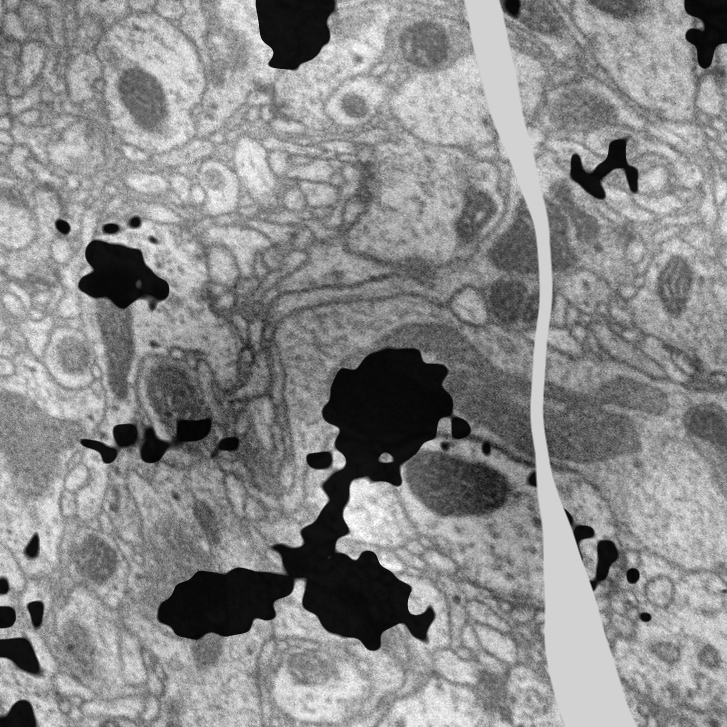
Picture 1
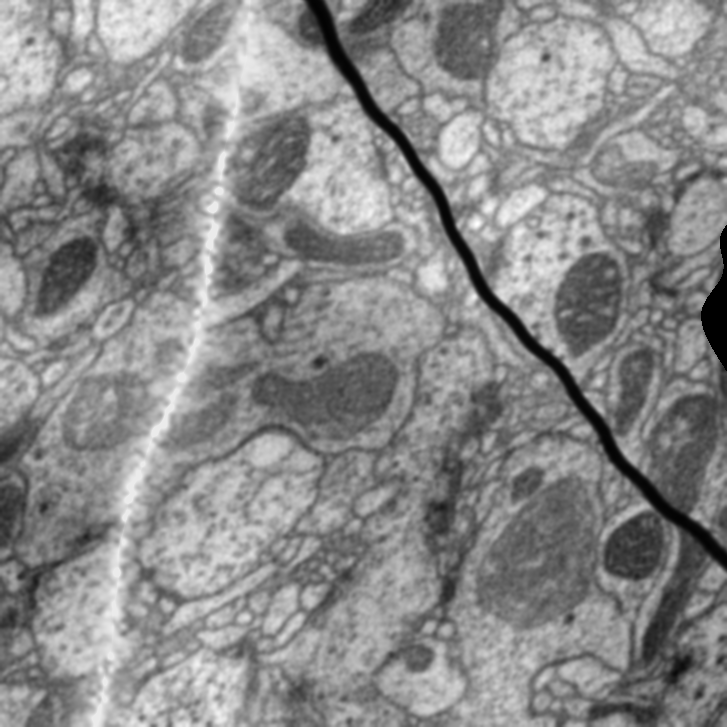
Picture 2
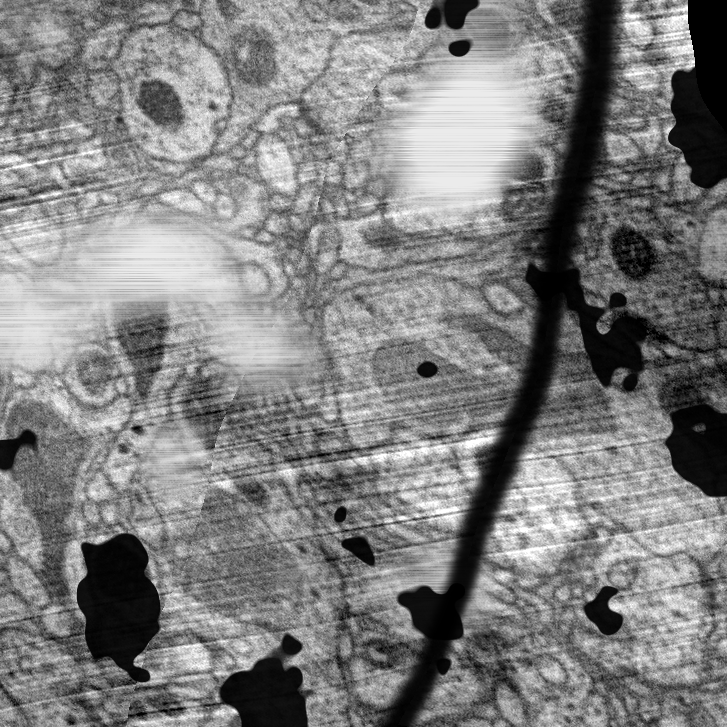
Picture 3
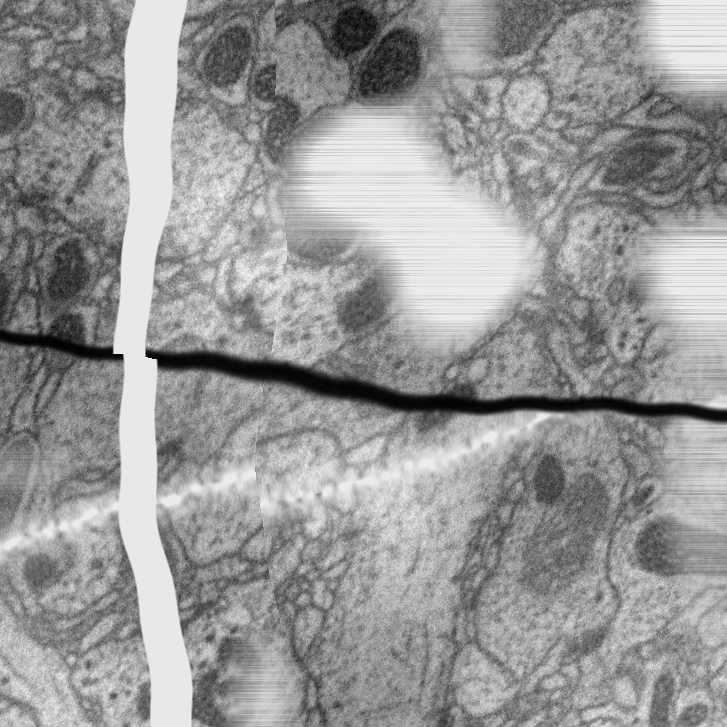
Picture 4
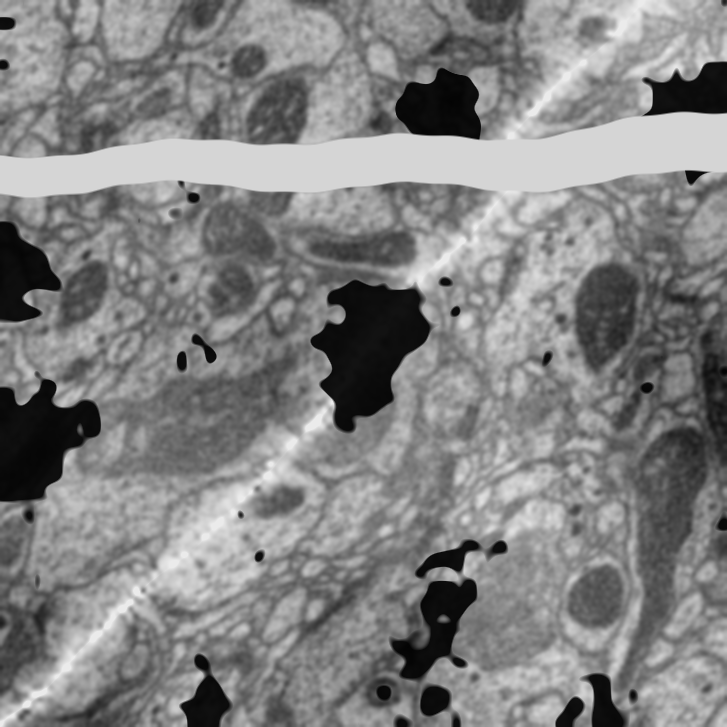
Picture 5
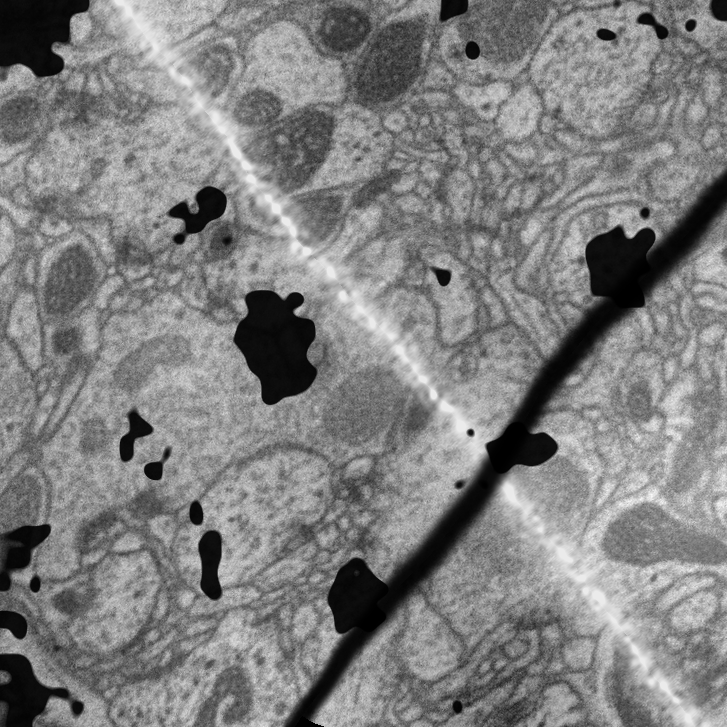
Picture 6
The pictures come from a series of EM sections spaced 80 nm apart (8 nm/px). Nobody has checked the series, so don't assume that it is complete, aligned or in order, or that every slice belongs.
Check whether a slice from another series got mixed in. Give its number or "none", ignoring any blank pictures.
none

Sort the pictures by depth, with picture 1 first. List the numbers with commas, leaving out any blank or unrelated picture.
1, 3, 5, 2, 6, 4

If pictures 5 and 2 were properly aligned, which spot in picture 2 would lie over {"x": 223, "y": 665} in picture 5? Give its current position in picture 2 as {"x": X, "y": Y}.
{"x": 216, "y": 659}

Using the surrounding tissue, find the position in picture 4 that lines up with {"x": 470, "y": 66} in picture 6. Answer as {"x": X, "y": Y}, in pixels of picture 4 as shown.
{"x": 464, "y": 65}

